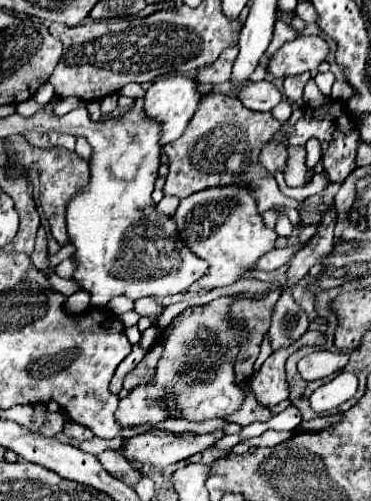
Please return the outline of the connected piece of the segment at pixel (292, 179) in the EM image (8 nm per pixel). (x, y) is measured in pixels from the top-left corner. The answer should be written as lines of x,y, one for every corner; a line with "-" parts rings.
289,147
289,163
285,169
285,181
289,187
303,187
313,177
313,171
305,165
305,149

